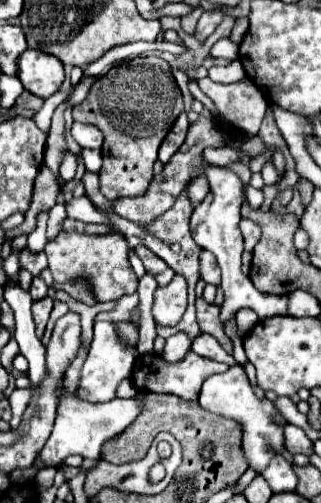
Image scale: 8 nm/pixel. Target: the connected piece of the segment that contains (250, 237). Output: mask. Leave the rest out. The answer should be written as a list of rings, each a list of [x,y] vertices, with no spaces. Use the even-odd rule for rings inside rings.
[[[250,218],[242,220],[242,236],[244,236],[244,246],[246,246],[246,250],[252,252],[252,248],[254,248],[256,242],[260,240],[260,234],[262,234],[262,230],[260,230],[260,226],[258,226],[256,222],[252,222]]]

